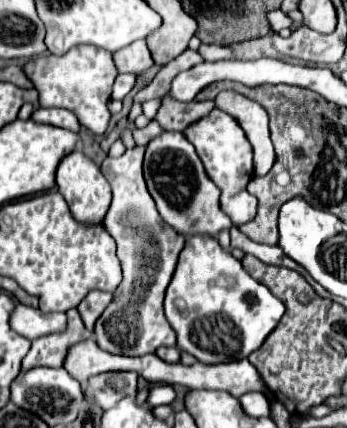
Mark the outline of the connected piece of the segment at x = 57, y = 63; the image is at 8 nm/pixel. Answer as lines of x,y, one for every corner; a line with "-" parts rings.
76,45
66,55
42,55
24,65
26,77
38,91
40,107
62,107
80,119
80,123
96,135
104,135
110,121
106,101
112,93
112,83
118,75
112,53
94,45

